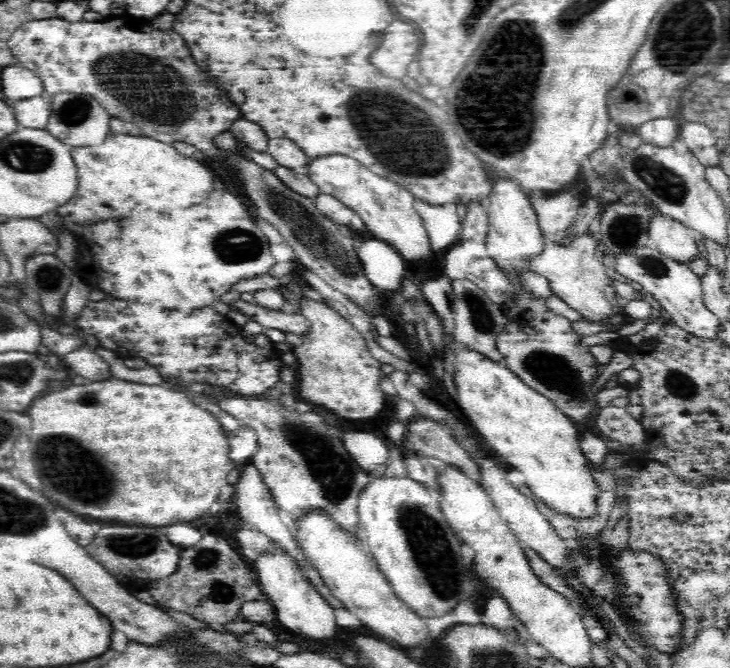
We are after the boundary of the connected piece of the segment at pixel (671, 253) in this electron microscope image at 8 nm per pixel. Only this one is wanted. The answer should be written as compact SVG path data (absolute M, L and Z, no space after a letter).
M655 212L653 215L646 236L647 246L659 250L676 262L688 263L692 258L705 257L688 234L688 226L661 213Z

